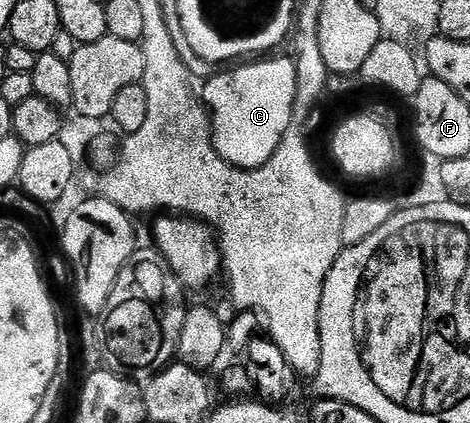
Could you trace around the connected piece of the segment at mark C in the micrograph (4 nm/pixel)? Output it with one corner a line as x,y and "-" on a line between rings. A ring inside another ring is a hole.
292,57
263,58
226,69
201,88
218,154
242,170
258,170
275,154
294,121
296,66

